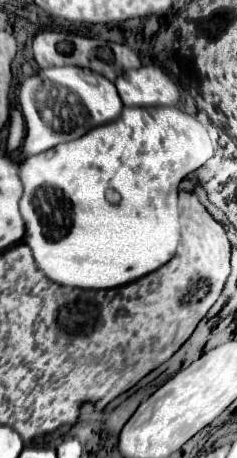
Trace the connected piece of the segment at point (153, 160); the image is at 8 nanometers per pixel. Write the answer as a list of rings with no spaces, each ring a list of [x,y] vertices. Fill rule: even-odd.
[[[153,106],[153,108],[123,108],[121,116],[115,122],[97,126],[97,128],[89,130],[83,138],[57,144],[55,148],[51,148],[47,152],[25,158],[25,162],[21,162],[21,166],[19,166],[19,178],[23,184],[23,196],[19,200],[19,210],[21,210],[21,216],[25,220],[25,238],[23,240],[33,250],[33,256],[35,256],[39,270],[51,282],[61,284],[61,286],[83,288],[83,290],[101,290],[101,288],[125,286],[129,282],[143,278],[145,274],[161,268],[163,264],[167,264],[173,258],[177,244],[179,244],[179,238],[181,238],[179,206],[177,206],[179,182],[189,172],[201,168],[211,156],[213,156],[213,142],[209,138],[207,128],[201,122],[197,122],[193,116],[181,112],[175,106]]]

